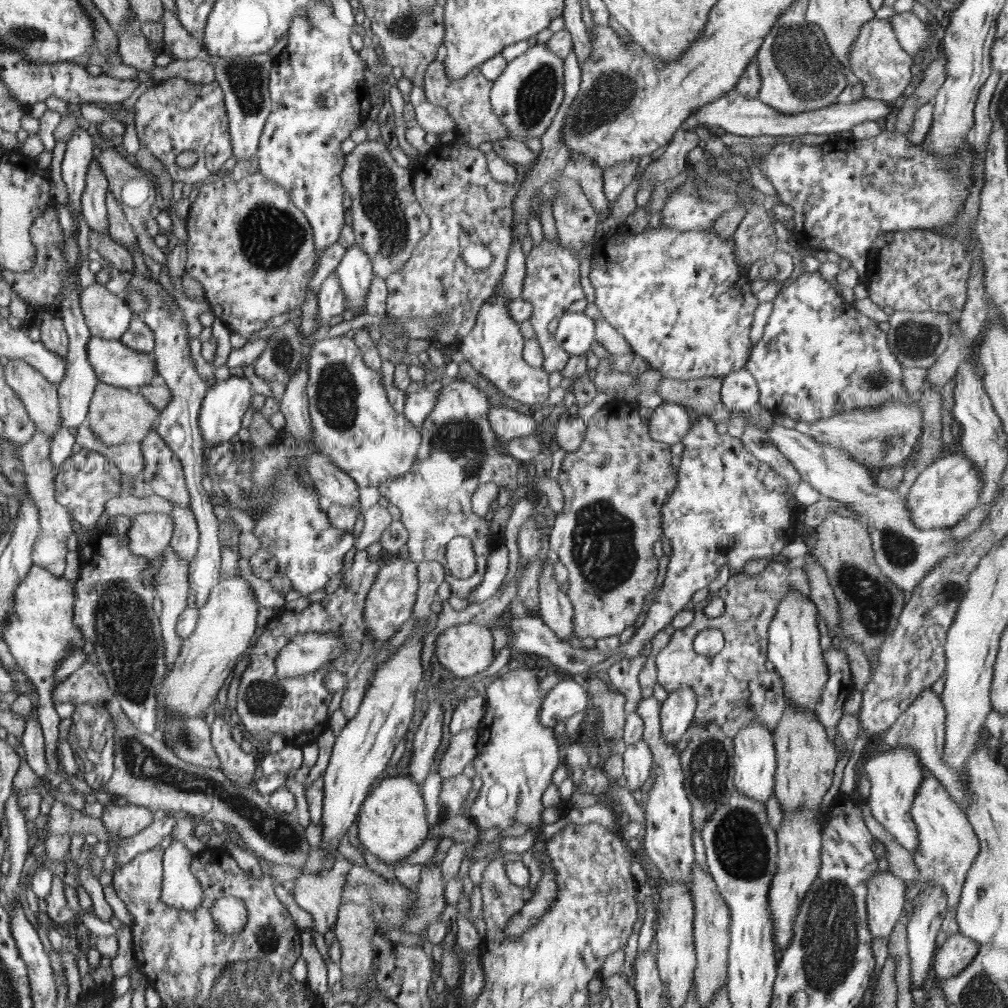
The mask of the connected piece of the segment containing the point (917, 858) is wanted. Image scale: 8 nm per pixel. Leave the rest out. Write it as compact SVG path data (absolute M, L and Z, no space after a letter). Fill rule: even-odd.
M930 774L922 779L910 812L916 823L919 840L919 847L913 852L914 863L920 871L917 885L932 881L941 886L946 893L947 905L956 909L968 871L980 852L980 841L973 826L965 812L950 798L942 783Z

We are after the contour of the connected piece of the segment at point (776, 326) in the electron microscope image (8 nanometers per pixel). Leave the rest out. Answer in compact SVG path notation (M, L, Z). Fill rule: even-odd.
M812 272L812 274L802 273L793 284L780 291L773 304L774 309L768 318L764 336L750 348L751 355L744 366L748 372L752 373L753 378L756 380L759 390L759 405L762 405L774 415L786 416L796 422L813 423L822 418L830 418L834 414L856 410L857 408L876 410L879 406L890 402L910 403L910 396L914 396L915 393L908 392L902 386L903 364L898 360L897 353L893 353L888 346L886 334L880 330L876 320L861 314L854 304L844 302L838 292L836 292L836 288L832 288L832 284L826 282L820 272Z

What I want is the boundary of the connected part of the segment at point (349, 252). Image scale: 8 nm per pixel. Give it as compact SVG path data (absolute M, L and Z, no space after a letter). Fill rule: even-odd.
M353 245L346 249L346 255L335 269L341 290L346 295L345 309L354 311L354 315L366 312L366 295L374 279L372 268L366 253Z

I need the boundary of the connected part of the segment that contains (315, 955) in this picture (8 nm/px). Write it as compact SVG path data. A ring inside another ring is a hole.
M307 929L300 934L302 938L302 956L308 962L306 982L310 988L322 994L327 988L327 967L313 941L313 932L312 929Z

